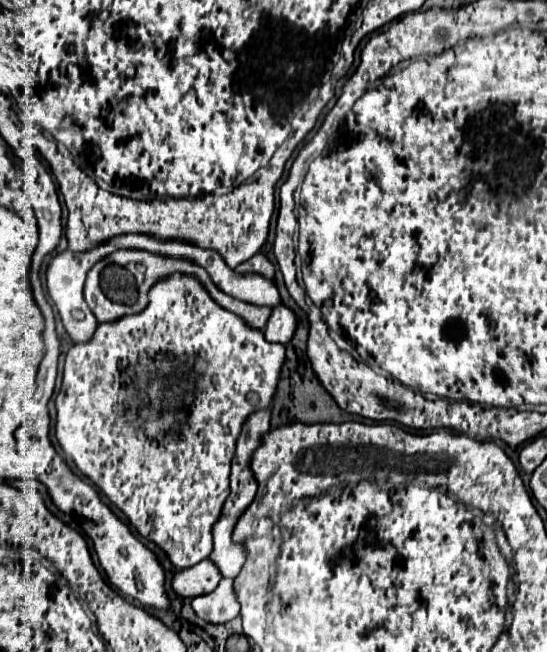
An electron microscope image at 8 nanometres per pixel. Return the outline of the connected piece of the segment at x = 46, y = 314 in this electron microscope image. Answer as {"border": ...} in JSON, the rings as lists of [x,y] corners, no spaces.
{"border":[[[31,270],[29,278],[31,278],[31,286],[33,286],[33,296],[35,296],[35,302],[37,302],[37,306],[39,306],[41,314],[43,314],[43,318],[45,318],[45,332],[43,332],[43,338],[45,338],[45,344],[47,344],[47,354],[45,354],[45,358],[43,358],[41,366],[37,366],[37,370],[39,367],[39,372],[37,372],[37,402],[49,402],[49,398],[51,398],[51,394],[53,394],[53,388],[55,388],[55,378],[57,378],[57,362],[59,362],[59,338],[57,338],[57,332],[55,332],[55,316],[53,316],[53,310],[51,310],[49,302],[45,300],[45,294],[43,294],[43,288],[41,288],[39,270]]]}

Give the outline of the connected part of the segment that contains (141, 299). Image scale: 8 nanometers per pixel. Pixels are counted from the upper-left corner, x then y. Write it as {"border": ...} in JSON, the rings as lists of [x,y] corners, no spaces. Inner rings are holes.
{"border":[[[143,250],[113,252],[105,260],[97,262],[89,270],[89,274],[87,274],[85,300],[87,300],[87,304],[89,304],[89,308],[95,314],[99,324],[103,324],[103,322],[117,322],[119,318],[123,318],[127,314],[143,312],[147,308],[147,292],[151,290],[151,286],[155,286],[155,282],[159,282],[159,278],[165,278],[167,274],[177,274],[177,272],[179,274],[194,275],[203,284],[207,292],[211,292],[211,298],[215,298],[215,302],[219,302],[219,306],[223,306],[225,310],[231,310],[233,314],[239,314],[243,318],[243,322],[247,320],[247,326],[255,326],[255,330],[261,330],[267,324],[271,308],[247,304],[247,302],[241,302],[241,300],[235,300],[235,298],[223,294],[213,284],[207,271],[198,264],[188,260],[159,256],[159,254],[147,254]],[[89,286],[91,286],[91,290],[89,290]]]}

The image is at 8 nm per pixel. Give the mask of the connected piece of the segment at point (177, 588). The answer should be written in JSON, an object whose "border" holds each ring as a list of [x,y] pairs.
{"border":[[[203,560],[191,568],[175,572],[171,588],[181,598],[195,598],[215,590],[219,582],[221,582],[221,572],[217,570],[217,566],[211,560]]]}

